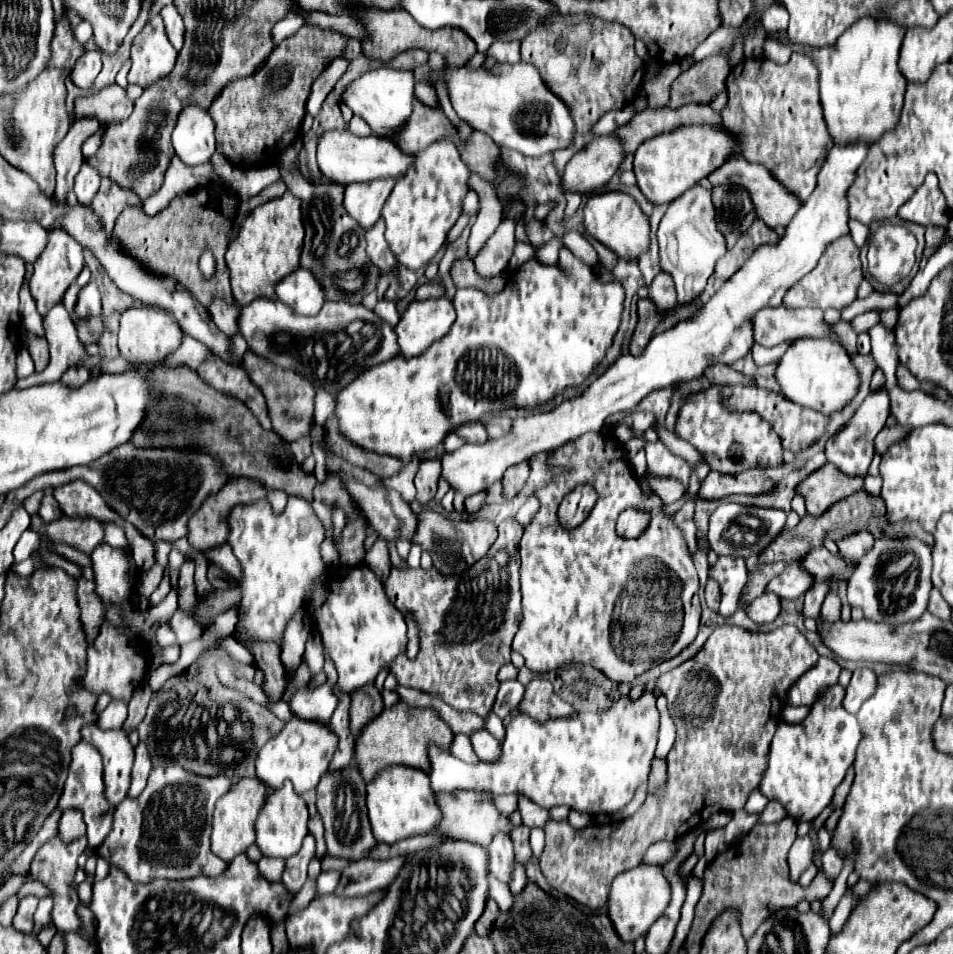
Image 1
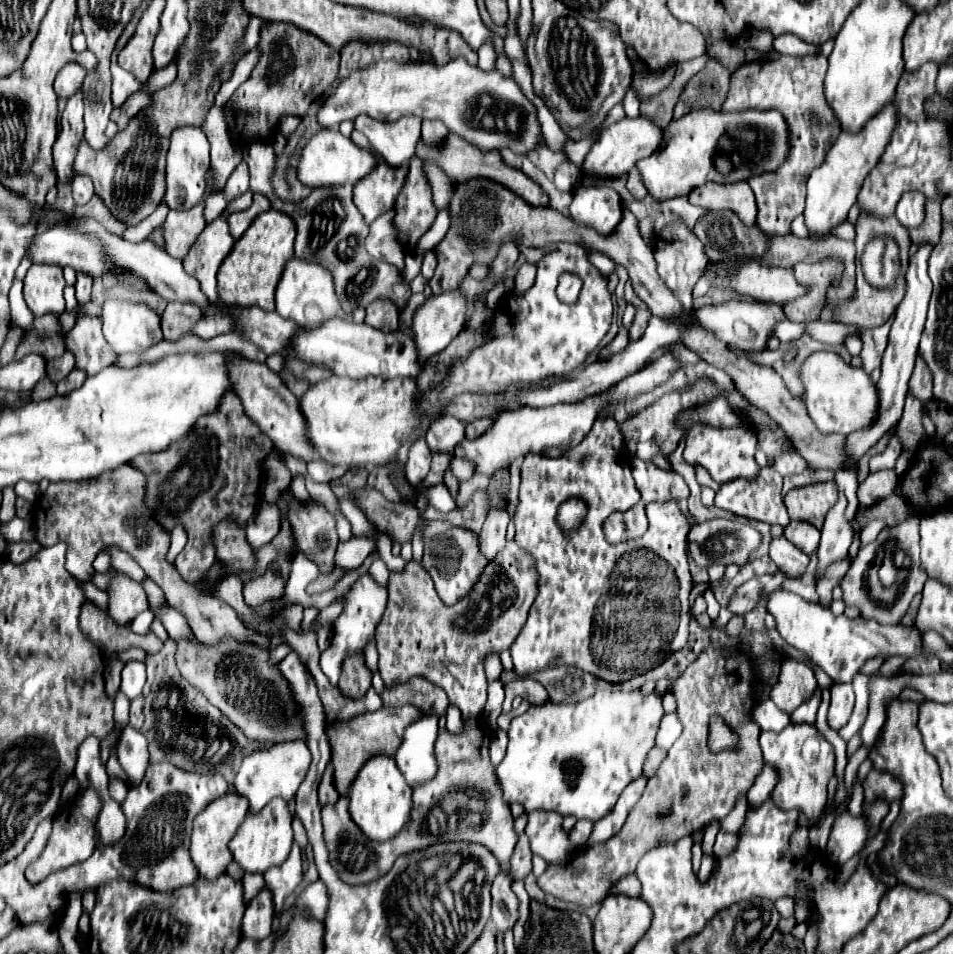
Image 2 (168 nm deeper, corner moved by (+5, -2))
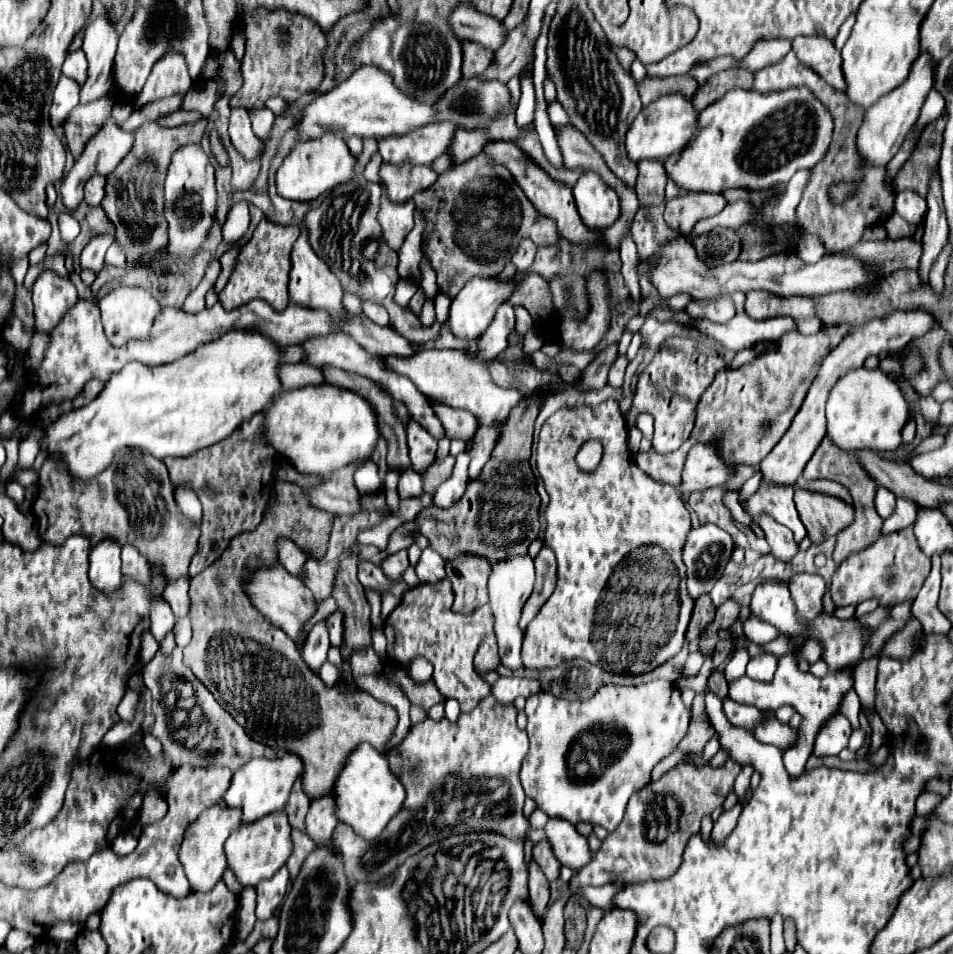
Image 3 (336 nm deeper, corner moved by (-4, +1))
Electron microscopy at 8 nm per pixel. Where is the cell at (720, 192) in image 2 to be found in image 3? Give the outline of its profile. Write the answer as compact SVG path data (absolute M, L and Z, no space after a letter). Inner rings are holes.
M686 193L666 201L664 221L670 229L688 235L694 229L694 223L720 213L724 207L726 199L720 193Z

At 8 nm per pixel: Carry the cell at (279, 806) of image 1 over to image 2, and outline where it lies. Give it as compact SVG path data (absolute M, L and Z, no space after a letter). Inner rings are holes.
M273 798L261 812L249 812L245 822L239 826L237 834L229 842L233 860L239 862L239 866L245 872L259 872L259 874L263 874L271 866L279 866L289 856L293 844L291 822L293 822L293 814L289 812L289 806L283 798Z

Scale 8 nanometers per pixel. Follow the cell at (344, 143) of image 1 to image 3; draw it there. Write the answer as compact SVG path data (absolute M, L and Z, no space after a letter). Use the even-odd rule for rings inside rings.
M322 135L318 139L300 141L286 155L282 165L276 171L276 189L278 195L288 201L314 201L322 193L334 189L340 183L346 183L354 173L356 157L350 155L344 139L334 135Z

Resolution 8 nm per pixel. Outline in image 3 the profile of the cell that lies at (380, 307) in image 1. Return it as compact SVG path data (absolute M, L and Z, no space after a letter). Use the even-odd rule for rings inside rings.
M362 301L362 313L374 321L376 325L388 325L388 311L382 305L370 303L370 301Z

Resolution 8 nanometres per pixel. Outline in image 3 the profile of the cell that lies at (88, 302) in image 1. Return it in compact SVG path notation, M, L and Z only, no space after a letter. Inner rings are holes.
M102 233L102 235L96 235L82 251L80 255L80 265L84 269L94 269L94 271L100 271L102 265L104 265L104 255L108 251L108 247L112 245L114 237L110 233Z

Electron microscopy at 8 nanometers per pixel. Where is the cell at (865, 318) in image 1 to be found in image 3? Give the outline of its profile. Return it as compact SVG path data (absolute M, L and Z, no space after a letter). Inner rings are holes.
M750 291L744 301L746 315L754 319L768 317L814 317L814 305L806 297L776 297L768 291Z

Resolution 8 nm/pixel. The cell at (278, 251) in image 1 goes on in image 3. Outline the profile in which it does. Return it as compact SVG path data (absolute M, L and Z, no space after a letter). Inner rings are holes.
M262 219L254 229L252 239L240 249L236 267L230 275L228 285L220 293L220 303L226 311L232 311L240 305L250 303L252 299L262 299L272 305L276 311L282 311L288 305L288 273L290 273L290 251L294 241L300 235L300 227L296 225L276 225L268 219Z

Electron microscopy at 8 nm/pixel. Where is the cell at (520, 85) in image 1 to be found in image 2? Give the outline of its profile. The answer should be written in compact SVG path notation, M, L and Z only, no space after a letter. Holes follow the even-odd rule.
M455 58L445 66L439 64L415 64L415 62L375 62L359 72L353 72L345 78L327 98L323 110L317 114L321 128L337 128L343 120L353 120L357 114L367 112L373 118L393 120L401 114L415 114L419 118L437 118L457 136L465 138L479 150L501 150L509 148L515 154L529 154L541 142L541 124L537 120L537 106L523 94L521 86L513 80L513 76L503 76L497 70L485 72L477 66L465 62L465 58Z

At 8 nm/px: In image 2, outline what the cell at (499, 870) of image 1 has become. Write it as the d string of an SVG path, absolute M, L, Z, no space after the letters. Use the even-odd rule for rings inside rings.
M501 870L491 884L491 920L499 932L511 928L517 920L517 896L511 890L511 878L507 870Z

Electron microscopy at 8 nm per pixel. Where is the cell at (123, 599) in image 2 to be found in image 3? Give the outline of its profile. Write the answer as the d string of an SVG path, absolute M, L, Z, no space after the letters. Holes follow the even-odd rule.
M112 537L100 541L98 545L92 547L92 551L90 551L90 581L102 593L110 593L120 585L120 581L122 581L120 545Z

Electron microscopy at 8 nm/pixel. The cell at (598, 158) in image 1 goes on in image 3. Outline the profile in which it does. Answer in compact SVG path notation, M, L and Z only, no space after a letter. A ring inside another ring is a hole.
M682 93L664 95L662 99L656 99L648 107L644 107L640 115L634 119L626 135L628 157L636 163L642 159L668 159L670 155L680 153L686 147L686 143L690 143L696 125L698 125L698 111L694 109L692 97L686 97Z

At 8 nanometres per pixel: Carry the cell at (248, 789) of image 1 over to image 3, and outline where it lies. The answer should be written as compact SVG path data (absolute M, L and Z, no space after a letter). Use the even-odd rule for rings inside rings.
M214 805L214 807L206 809L194 823L188 825L188 829L184 833L184 841L178 849L178 859L186 871L192 891L196 891L196 893L210 891L222 879L222 873L226 869L224 843L226 843L228 835L242 825L240 817L242 817L242 811L238 811L238 809Z

